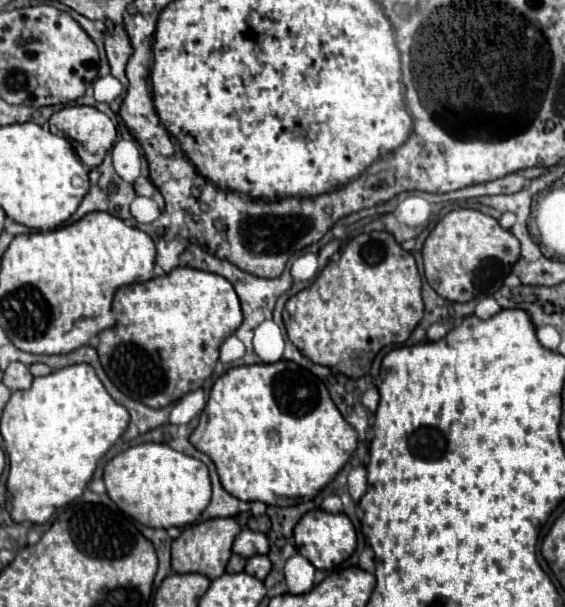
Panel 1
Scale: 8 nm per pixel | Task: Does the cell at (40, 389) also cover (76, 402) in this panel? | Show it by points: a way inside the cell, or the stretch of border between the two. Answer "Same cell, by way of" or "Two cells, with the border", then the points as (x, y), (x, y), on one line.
Same cell, by way of (41, 388), (52, 396)

